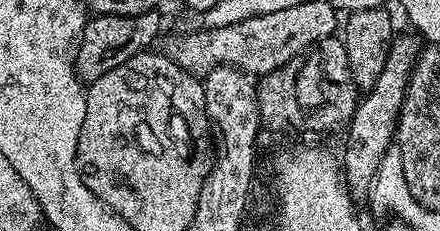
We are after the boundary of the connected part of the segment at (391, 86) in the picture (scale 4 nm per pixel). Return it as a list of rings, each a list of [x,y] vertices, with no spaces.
[[[413,32],[410,33],[404,34],[403,37],[402,34],[395,36],[392,47],[388,51],[388,63],[384,63],[384,71],[380,71],[380,79],[368,90],[364,99],[359,100],[356,111],[345,130],[347,133],[344,180],[346,188],[358,199],[362,196],[365,198],[371,192],[374,176],[377,175],[378,162],[398,132],[398,116],[406,98],[410,72],[414,70],[418,55],[424,48],[423,42]]]

